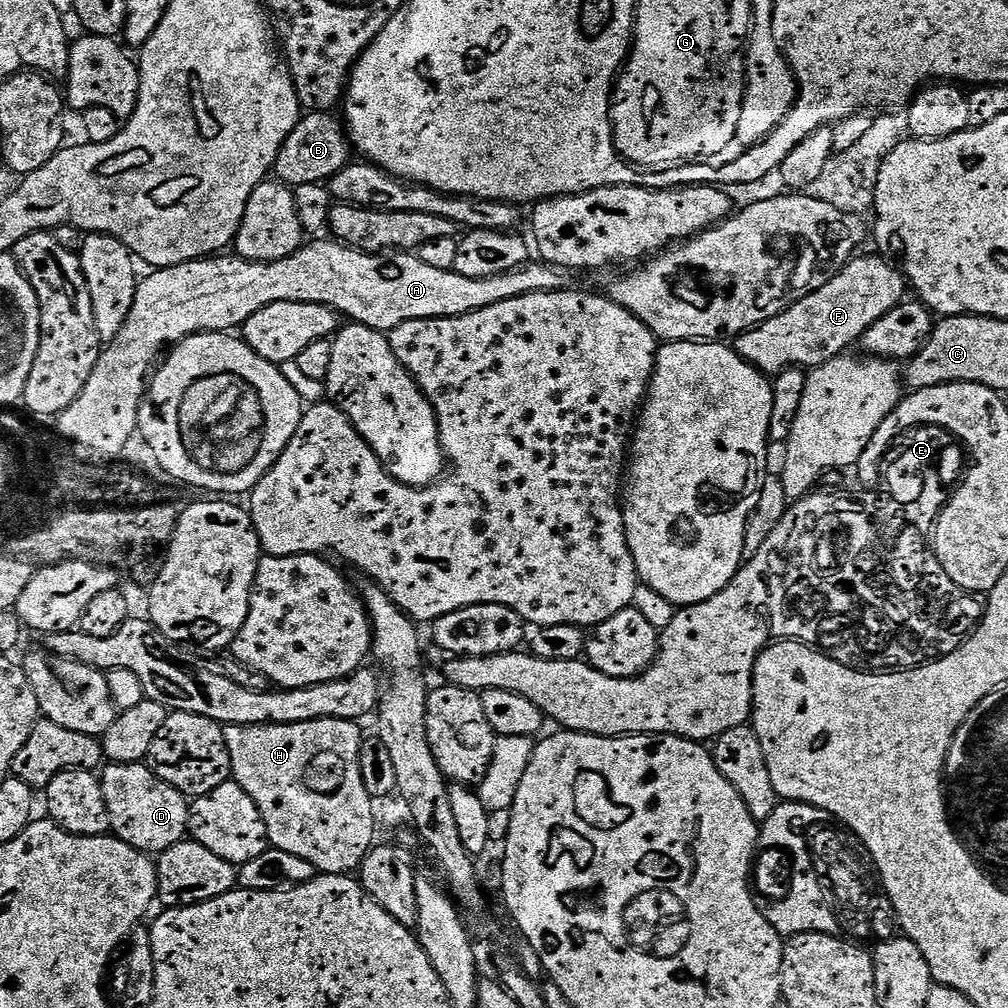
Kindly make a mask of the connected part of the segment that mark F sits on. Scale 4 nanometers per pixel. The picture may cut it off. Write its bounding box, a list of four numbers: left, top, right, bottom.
[734,255,906,374]

